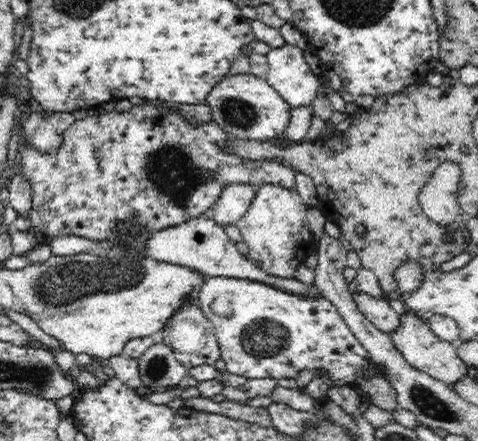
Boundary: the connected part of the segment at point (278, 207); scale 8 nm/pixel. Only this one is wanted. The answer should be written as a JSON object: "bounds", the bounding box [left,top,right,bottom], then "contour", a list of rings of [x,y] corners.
{"bounds":[236,184,316,278],"contour":[[[278,184],[258,185],[250,208],[236,224],[242,241],[249,248],[245,257],[268,274],[280,278],[294,277],[296,268],[304,264],[316,245],[306,217],[306,208],[307,204],[302,201],[295,188],[284,188]]]}

